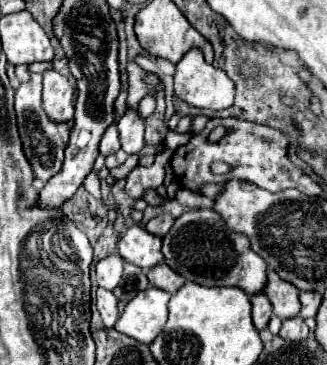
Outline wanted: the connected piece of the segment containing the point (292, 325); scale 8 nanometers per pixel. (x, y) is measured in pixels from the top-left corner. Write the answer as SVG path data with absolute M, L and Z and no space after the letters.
M292 317L292 319L284 319L282 321L282 329L279 336L288 341L300 341L308 337L308 327L304 323L302 317Z

